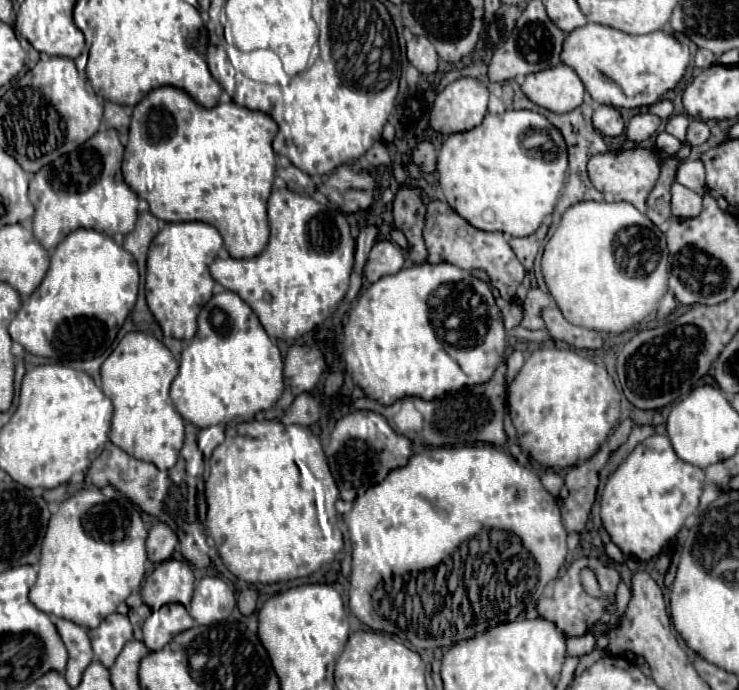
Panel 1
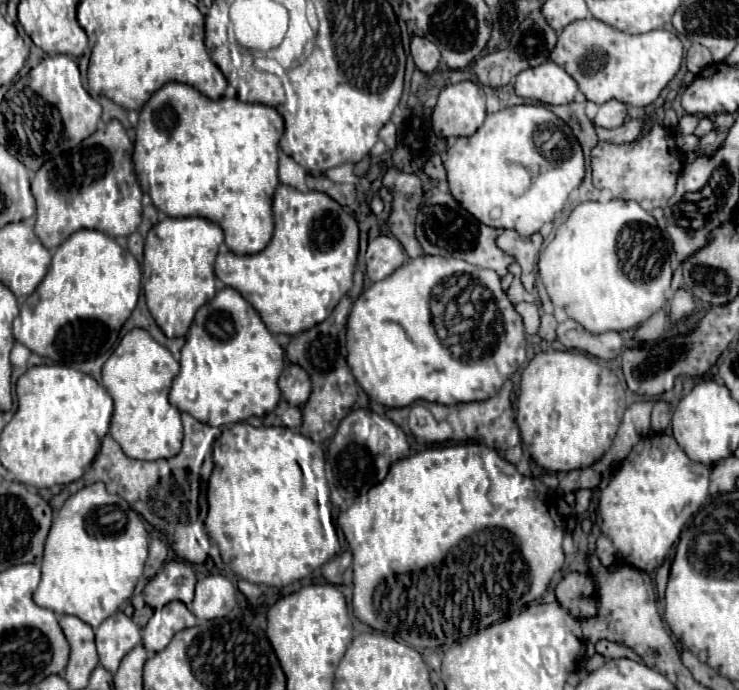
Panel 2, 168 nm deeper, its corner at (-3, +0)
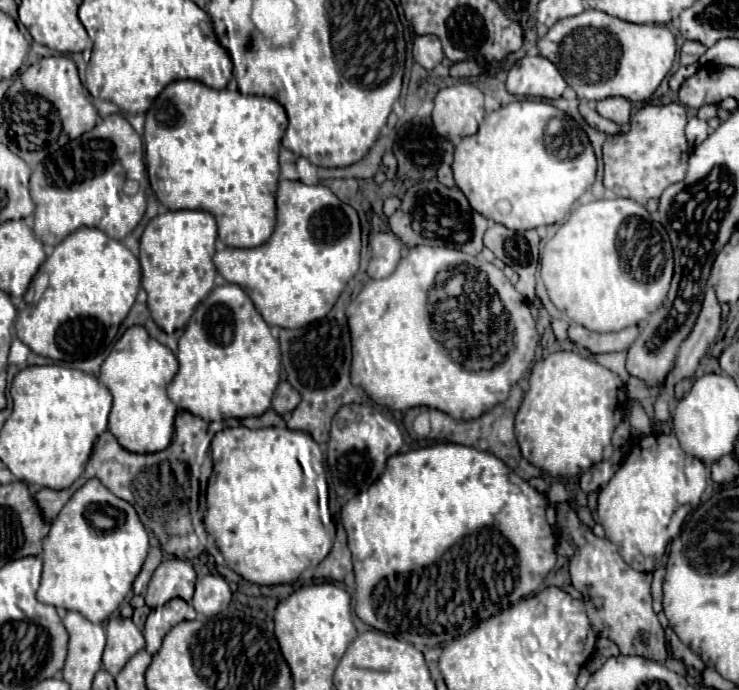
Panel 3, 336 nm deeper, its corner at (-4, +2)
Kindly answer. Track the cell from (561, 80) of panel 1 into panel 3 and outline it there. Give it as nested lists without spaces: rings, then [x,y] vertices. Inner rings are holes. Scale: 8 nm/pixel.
[[[524,56],[510,70],[506,88],[514,96],[534,96],[554,100],[566,90],[566,82],[558,68],[544,56]]]

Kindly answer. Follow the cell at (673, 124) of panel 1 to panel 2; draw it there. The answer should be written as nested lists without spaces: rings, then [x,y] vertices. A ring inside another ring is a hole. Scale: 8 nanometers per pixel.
[[[685,114],[679,124],[677,124],[677,132],[679,134],[693,134],[695,128],[699,124],[699,116],[693,116],[693,114]]]

